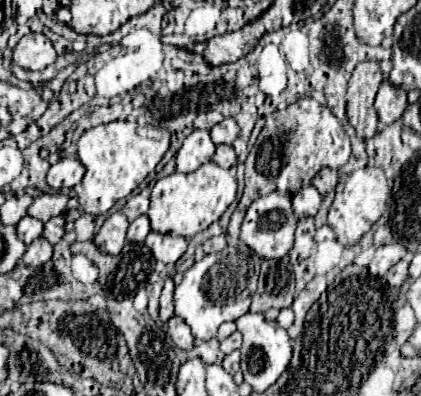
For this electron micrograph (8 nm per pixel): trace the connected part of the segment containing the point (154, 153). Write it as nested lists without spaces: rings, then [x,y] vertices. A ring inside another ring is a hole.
[[[110,121],[88,129],[78,141],[78,157],[86,167],[80,183],[80,209],[90,215],[104,215],[110,207],[128,197],[154,171],[158,161],[170,147],[170,133],[152,129],[154,125],[138,125],[130,121]],[[148,127],[148,129],[146,129]]]

